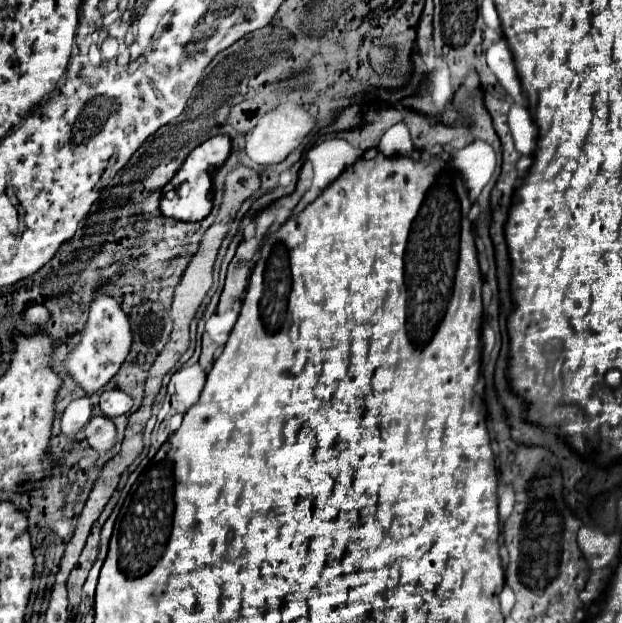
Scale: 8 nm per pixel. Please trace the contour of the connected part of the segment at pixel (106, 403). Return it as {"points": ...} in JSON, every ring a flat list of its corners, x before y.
{"points":[[119,389,105,391,100,395,100,409,104,415,116,417,132,409,132,399]]}

